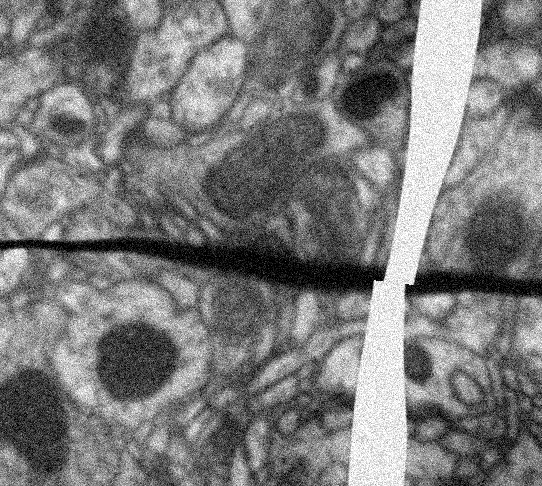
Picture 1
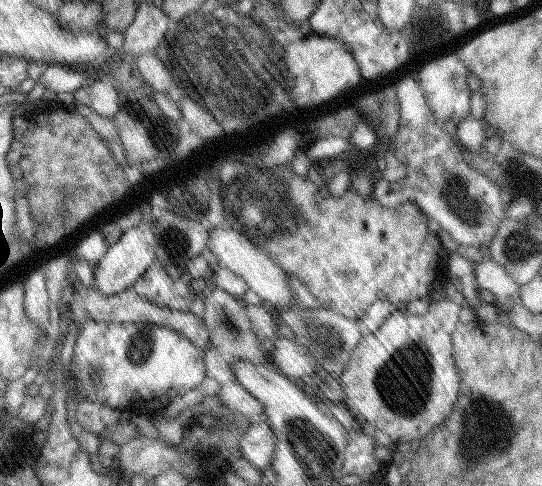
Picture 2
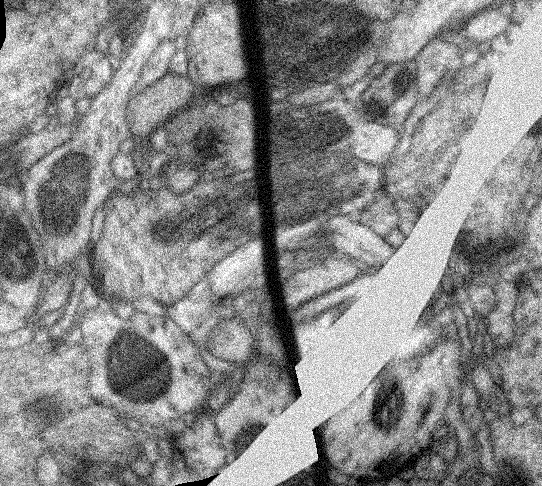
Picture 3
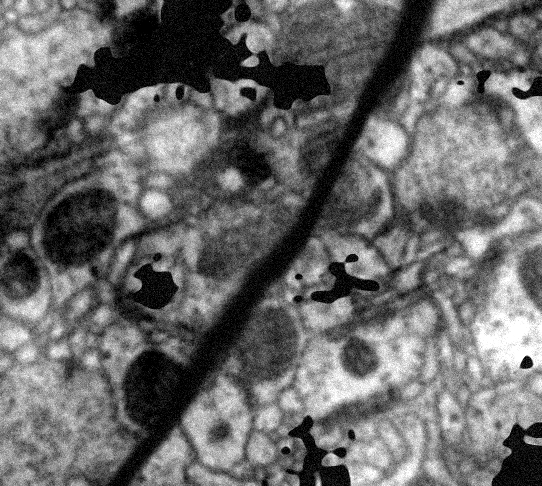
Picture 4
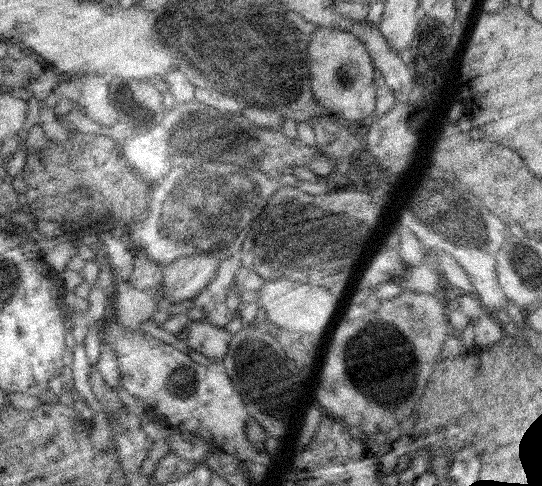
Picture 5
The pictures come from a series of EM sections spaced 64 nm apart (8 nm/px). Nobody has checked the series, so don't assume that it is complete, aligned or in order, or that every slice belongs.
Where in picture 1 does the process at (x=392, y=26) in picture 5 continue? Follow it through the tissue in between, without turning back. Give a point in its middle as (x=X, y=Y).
(x=138, y=0)

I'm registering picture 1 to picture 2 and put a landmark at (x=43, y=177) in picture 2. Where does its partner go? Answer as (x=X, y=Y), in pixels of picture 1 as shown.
(x=520, y=227)

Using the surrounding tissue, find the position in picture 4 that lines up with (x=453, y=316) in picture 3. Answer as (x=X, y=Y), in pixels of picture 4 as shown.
(x=431, y=293)

